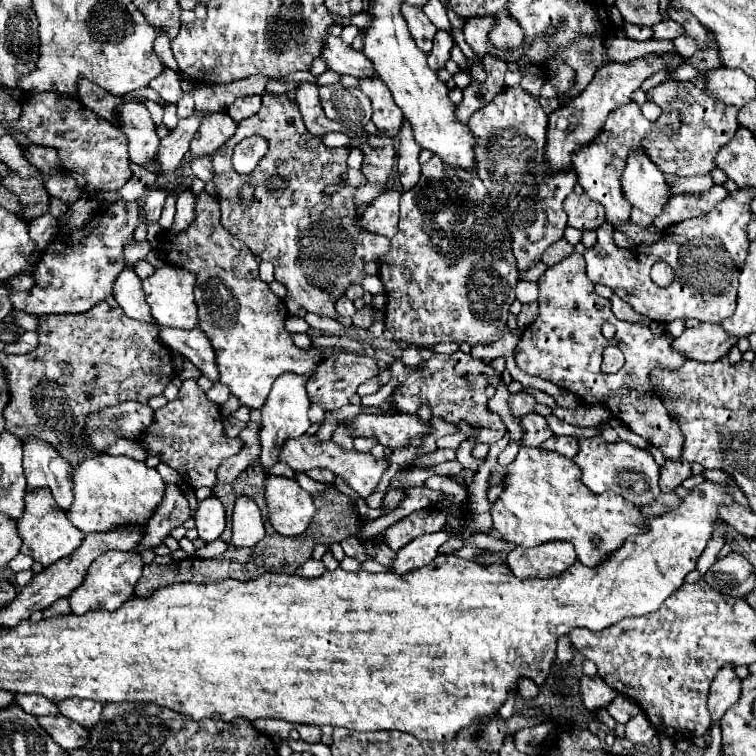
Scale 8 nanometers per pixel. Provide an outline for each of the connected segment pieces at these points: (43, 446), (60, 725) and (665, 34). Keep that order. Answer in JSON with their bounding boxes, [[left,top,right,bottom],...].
[[23,439,73,511],[37,715,87,751],[653,19,683,39]]

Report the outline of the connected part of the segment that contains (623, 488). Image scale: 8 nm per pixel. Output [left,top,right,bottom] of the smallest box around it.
[573,437,659,507]

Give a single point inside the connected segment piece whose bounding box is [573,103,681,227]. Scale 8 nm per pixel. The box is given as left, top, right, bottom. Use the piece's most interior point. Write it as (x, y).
(598, 169)

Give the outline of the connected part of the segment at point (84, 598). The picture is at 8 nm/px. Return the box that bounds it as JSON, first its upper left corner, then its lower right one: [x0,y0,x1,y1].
[69,551,143,615]

